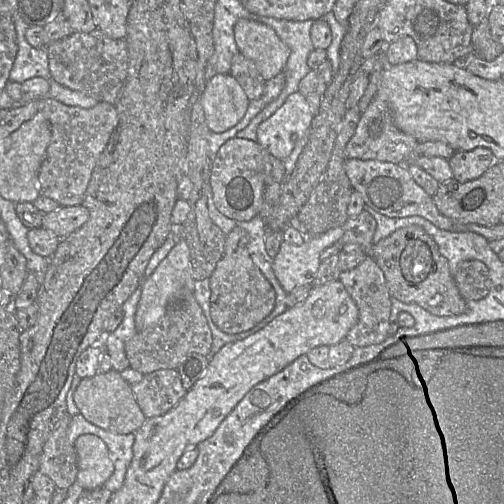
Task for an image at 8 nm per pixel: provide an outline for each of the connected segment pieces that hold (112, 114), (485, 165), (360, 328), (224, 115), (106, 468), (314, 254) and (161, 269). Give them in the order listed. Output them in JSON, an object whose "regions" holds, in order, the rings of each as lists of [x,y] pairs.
{"regions":[[[[50,96],[36,101],[40,101],[40,112],[51,126],[50,143],[38,175],[40,195],[55,200],[60,206],[80,205],[97,161],[118,123],[116,107],[107,102],[91,108],[68,106]]],[[[484,147],[455,152],[448,161],[453,173],[453,179],[457,182],[477,179],[498,162],[492,151]]],[[[367,256],[354,269],[342,271],[338,280],[343,283],[359,311],[358,321],[348,332],[346,340],[354,347],[365,347],[383,342],[389,334],[391,295],[383,271],[377,262],[371,256]]],[[[217,74],[206,83],[200,96],[207,126],[222,133],[235,126],[245,115],[250,100],[230,74]]],[[[83,434],[75,442],[78,456],[77,482],[84,490],[103,487],[114,472],[105,442],[93,434]]],[[[343,227],[306,238],[302,245],[283,241],[273,258],[273,270],[282,288],[291,293],[302,286],[312,286],[321,263],[321,253],[343,236]]],[[[182,237],[171,249],[154,272],[142,281],[142,291],[135,315],[137,332],[155,325],[166,313],[169,306],[183,295],[193,293],[195,280],[191,274],[190,250]]]]}

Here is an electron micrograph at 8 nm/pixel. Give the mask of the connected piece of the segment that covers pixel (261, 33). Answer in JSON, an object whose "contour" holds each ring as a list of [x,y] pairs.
{"contour":[[[242,18],[234,26],[234,36],[240,53],[256,65],[265,80],[283,72],[290,49],[271,27]]]}

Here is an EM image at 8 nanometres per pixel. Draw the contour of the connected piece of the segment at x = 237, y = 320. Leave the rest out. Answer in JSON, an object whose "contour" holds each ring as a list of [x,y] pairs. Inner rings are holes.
{"contour":[[[247,247],[223,255],[210,277],[210,313],[213,322],[225,333],[247,331],[261,322],[274,309],[276,293],[261,270],[253,262]]]}

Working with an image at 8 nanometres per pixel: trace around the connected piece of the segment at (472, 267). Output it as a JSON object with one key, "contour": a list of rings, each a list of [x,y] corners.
{"contour":[[[479,260],[462,261],[453,277],[465,301],[481,300],[491,289],[488,268]]]}

